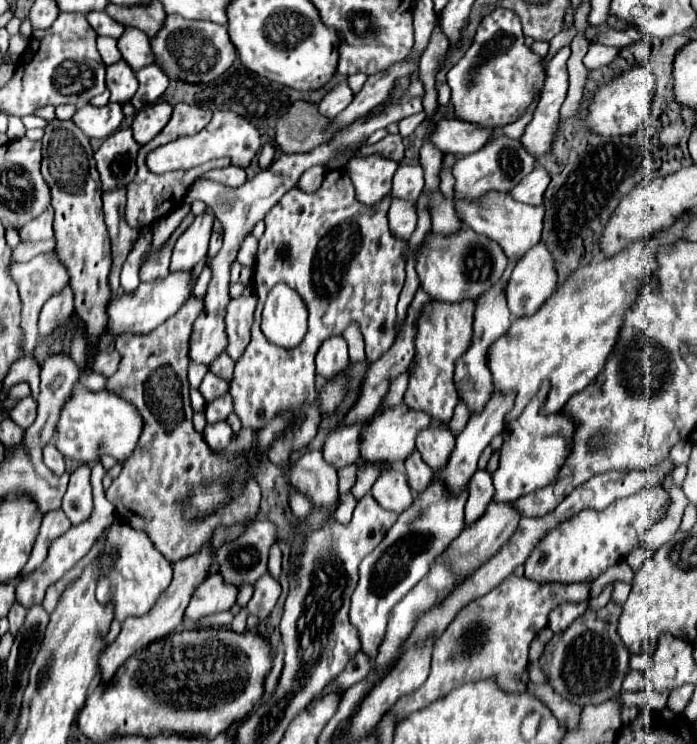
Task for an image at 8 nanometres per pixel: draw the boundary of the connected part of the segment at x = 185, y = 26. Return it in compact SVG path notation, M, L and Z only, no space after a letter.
M168 15L162 29L150 37L154 61L170 79L186 83L210 83L222 75L236 59L234 45L228 39L224 25L212 21L186 21L180 15Z

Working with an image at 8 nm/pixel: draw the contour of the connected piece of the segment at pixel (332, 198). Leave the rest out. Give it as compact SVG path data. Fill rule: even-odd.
M332 169L324 175L322 187L306 195L302 191L290 189L264 217L266 231L258 241L258 255L256 255L256 265L254 265L254 289L258 295L258 305L254 313L254 325L252 325L252 341L248 343L244 355L236 361L234 367L234 379L230 383L230 395L234 399L234 413L240 417L242 425L266 425L278 411L290 409L302 413L302 419L298 419L296 427L292 427L286 435L282 435L276 443L274 449L270 449L268 459L272 463L286 463L288 455L302 445L306 445L318 429L318 419L320 411L316 405L316 385L314 385L314 355L318 347L322 345L324 339L332 335L342 335L342 331L350 323L358 323L360 331L366 341L366 357L370 363L378 361L382 353L390 349L396 337L396 303L398 295L404 285L406 277L406 251L408 251L408 241L394 237L394 233L388 227L388 213L390 199L384 197L380 203L374 205L364 205L356 199L354 195L354 185L350 181L350 175L340 169ZM276 283L286 283L294 291L300 293L306 309L308 309L308 333L304 335L302 343L294 349L284 349L268 343L260 329L260 313L266 301L268 291Z

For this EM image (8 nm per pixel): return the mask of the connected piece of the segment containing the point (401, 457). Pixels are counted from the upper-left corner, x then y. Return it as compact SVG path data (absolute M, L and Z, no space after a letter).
M406 403L396 405L394 409L386 411L386 415L378 415L378 419L374 419L374 423L370 423L370 431L366 431L366 435L362 435L362 459L388 461L388 463L406 461L412 455L412 451L416 449L416 435L430 427L436 427L436 423L426 411L414 411L414 409L406 407Z

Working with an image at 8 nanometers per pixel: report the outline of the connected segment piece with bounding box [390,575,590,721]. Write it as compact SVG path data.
M518 575L506 577L498 587L494 587L490 593L470 601L454 617L454 621L446 627L444 635L436 641L428 679L416 691L400 697L394 703L394 707L390 707L390 713L396 717L396 721L402 721L410 713L420 711L422 707L430 705L432 701L436 701L436 699L444 697L446 693L450 693L452 689L456 689L456 683L460 687L464 683L480 681L480 679L488 679L488 677L496 677L496 683L506 691L522 691L524 683L520 681L520 675L524 673L524 669L528 665L528 649L530 649L532 639L548 625L548 613L564 601L584 601L584 599L588 599L588 595L590 595L590 581L578 581L578 583L566 585L566 583L540 583L540 581L534 581L528 577L518 577Z

